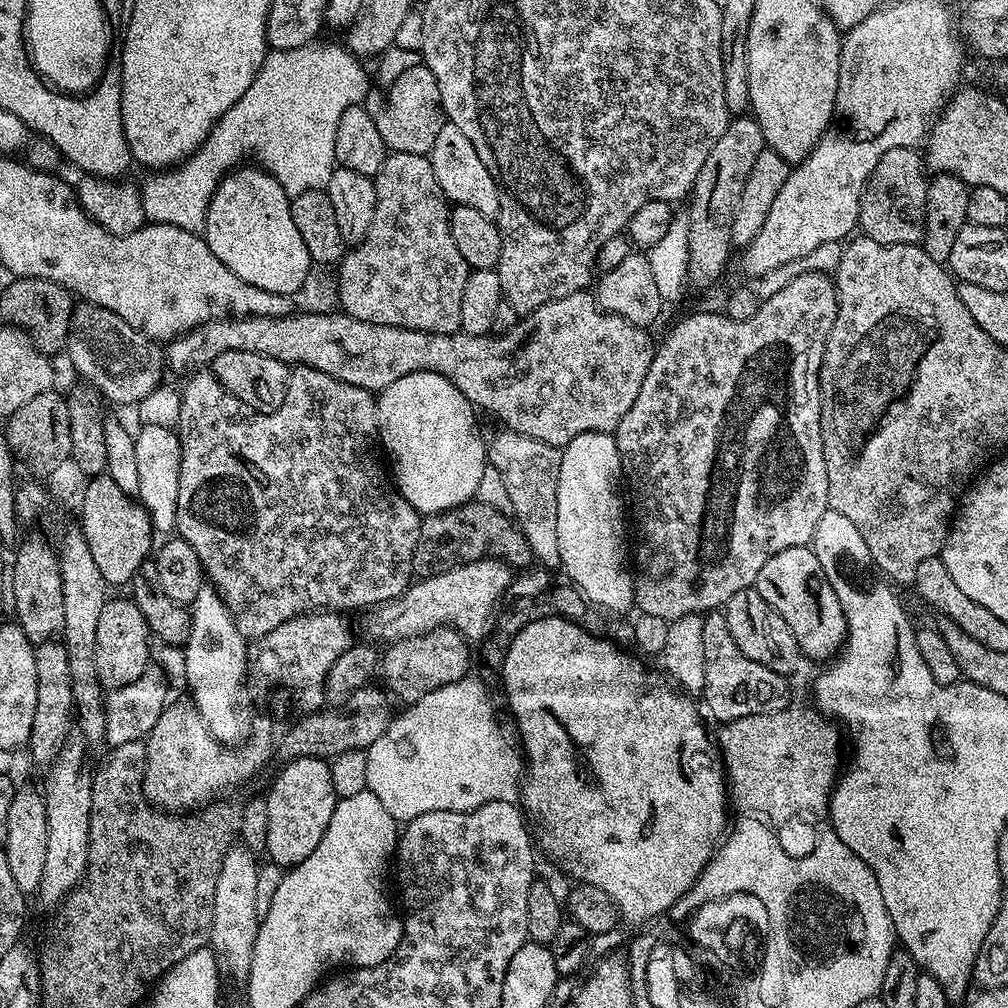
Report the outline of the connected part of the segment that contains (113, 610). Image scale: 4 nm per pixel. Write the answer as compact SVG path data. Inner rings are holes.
M112 598L104 605L102 615L98 617L98 646L94 646L94 658L100 687L105 690L130 686L130 682L138 682L138 678L142 678L142 674L149 671L148 623L146 618L142 618L142 610L138 610L138 606L131 598Z

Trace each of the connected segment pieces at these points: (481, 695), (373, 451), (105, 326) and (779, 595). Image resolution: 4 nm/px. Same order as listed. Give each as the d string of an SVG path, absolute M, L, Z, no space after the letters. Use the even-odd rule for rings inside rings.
M465 678L458 682L450 682L446 686L442 686L438 690L434 690L430 694L426 694L417 700L415 704L407 707L402 716L397 715L392 723L388 725L388 729L382 734L382 738L378 738L378 742L374 742L366 750L368 757L366 758L366 782L368 783L367 791L374 794L374 798L378 798L378 802L382 802L382 806L386 806L386 810L390 810L390 814L398 822L407 822L418 818L418 814L430 814L436 810L454 810L455 812L469 812L479 806L479 804L489 804L494 802L492 796L462 796L462 790L470 790L470 786L456 786L456 778L448 778L446 770L448 766L456 760L452 756L452 750L456 750L456 742L460 742L460 730L466 724L466 716L472 714L474 718L490 718L488 703L486 700L490 696L489 690L484 689L484 684L480 680L472 680L473 678Z
M296 366L288 373L288 393L282 402L282 406L278 406L278 410L273 412L255 412L250 406L246 406L246 402L238 402L238 398L234 398L234 394L230 394L222 386L222 382L218 382L218 378L211 370L196 370L187 377L184 388L180 392L181 396L181 414L178 423L178 435L180 437L180 449L182 450L182 462L180 463L180 485L178 486L178 514L176 515L175 531L178 533L179 539L190 542L190 546L194 546L194 550L200 555L200 559L204 561L207 571L210 573L211 587L216 589L217 594L224 599L224 605L230 610L230 614L234 618L234 622L238 626L238 630L249 641L259 642L263 640L266 634L270 634L270 630L278 630L278 626L282 626L286 622L290 622L296 616L303 616L309 612L317 610L348 610L344 608L368 608L373 606L383 606L401 596L413 583L414 573L412 571L412 563L414 562L414 546L418 546L418 534L420 533L421 513L414 510L414 506L410 506L410 502L406 502L406 498L401 496L399 491L394 487L393 481L390 479L390 472L384 469L384 464L380 461L381 449L378 447L380 438L380 427L378 426L378 418L376 417L376 401L377 397L373 393L366 391L358 386L350 386L346 382L342 382L338 378L334 378L330 374L322 374L322 370L317 368L309 368L307 366Z
M80 302L72 314L72 327L68 333L66 353L72 364L81 372L105 401L136 406L151 391L161 387L160 375L166 372L166 364L155 343L134 330L118 314L96 304Z
M811 547L791 548L782 550L782 554L774 554L774 558L758 570L754 587L771 608L786 618L786 626L790 626L801 653L807 659L809 656L812 660L828 662L844 647L844 640L848 637L848 619L834 586L830 586Z

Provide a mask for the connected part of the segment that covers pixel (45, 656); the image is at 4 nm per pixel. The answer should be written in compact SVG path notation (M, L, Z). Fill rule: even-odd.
M59 639L45 640L35 645L36 665L38 666L38 706L34 710L34 730L30 734L26 748L32 751L32 760L36 764L51 765L66 743L64 731L68 720L73 717L72 687L70 686L70 662L66 658L66 646Z

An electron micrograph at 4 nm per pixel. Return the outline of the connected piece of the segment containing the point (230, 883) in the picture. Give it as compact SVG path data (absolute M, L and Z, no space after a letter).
M234 846L222 858L222 870L218 874L218 886L214 886L214 918L210 947L234 979L247 981L250 962L254 962L254 942L258 938L261 917L258 914L258 874L260 864L257 857L243 846Z

